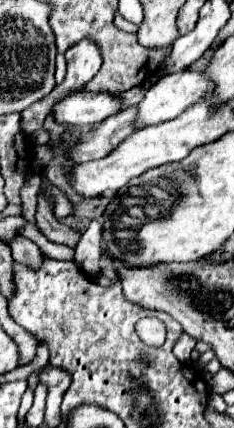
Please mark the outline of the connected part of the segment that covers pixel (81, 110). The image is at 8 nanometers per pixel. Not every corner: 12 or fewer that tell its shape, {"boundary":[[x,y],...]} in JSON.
{"boundary":[[79,92],[51,112],[57,124],[99,126],[121,110],[113,94]]}

